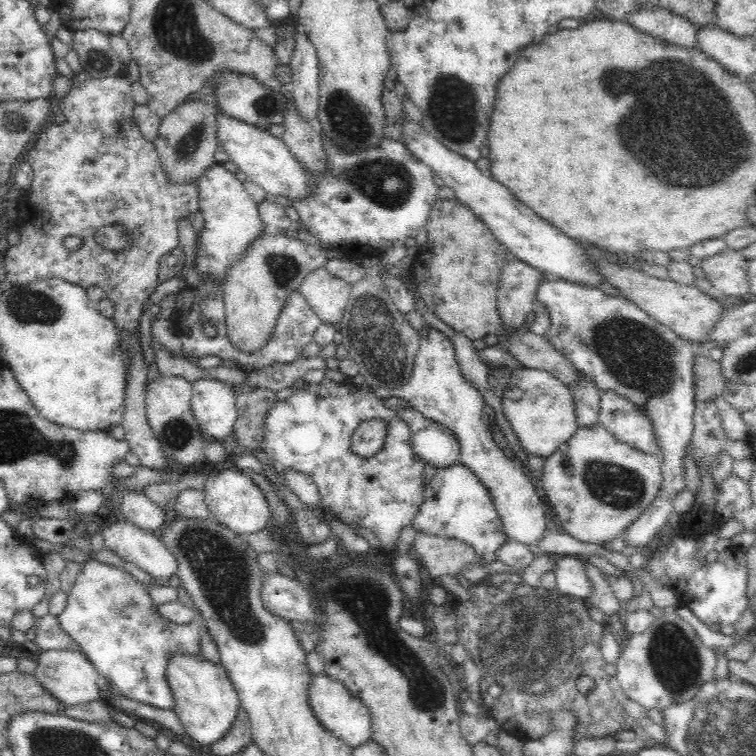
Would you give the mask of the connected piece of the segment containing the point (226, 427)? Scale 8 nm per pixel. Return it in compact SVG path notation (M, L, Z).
M200 378L192 381L191 407L198 421L198 426L204 436L211 436L212 440L226 442L232 432L233 424L237 419L237 408L235 407L235 390L232 386L224 384L214 378Z

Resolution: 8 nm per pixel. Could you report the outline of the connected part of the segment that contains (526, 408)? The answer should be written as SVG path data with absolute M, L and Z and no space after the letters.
M524 366L513 369L501 401L503 413L512 430L516 433L522 448L530 454L546 458L570 440L579 427L572 391L544 370Z

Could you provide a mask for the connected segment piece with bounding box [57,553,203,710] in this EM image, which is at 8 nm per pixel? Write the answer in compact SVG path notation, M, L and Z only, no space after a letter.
M87 553L88 557L77 574L77 579L67 597L63 612L57 616L62 630L79 646L80 650L90 659L99 676L114 686L114 691L136 700L160 708L161 710L175 709L174 696L168 685L168 664L176 653L199 657L200 628L202 620L196 618L186 624L176 624L160 616L158 607L154 605L153 597L148 589L149 584L140 582L124 568L102 563Z

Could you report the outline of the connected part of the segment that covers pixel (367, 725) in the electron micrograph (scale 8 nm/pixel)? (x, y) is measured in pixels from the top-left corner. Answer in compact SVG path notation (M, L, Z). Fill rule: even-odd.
M324 673L312 676L310 707L314 715L329 733L340 738L350 749L372 741L372 713L357 697L354 697L340 682Z

